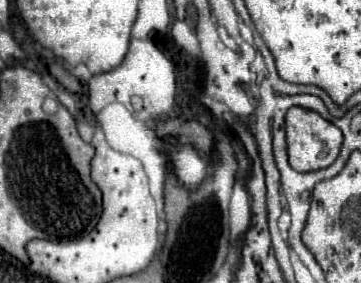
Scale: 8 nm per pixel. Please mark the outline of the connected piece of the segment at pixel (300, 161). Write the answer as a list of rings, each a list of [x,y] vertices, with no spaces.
[[[295,106],[285,116],[285,140],[287,140],[287,154],[291,168],[295,168],[297,172],[313,172],[327,168],[335,162],[341,150],[343,134],[335,124],[323,120],[317,112]]]

